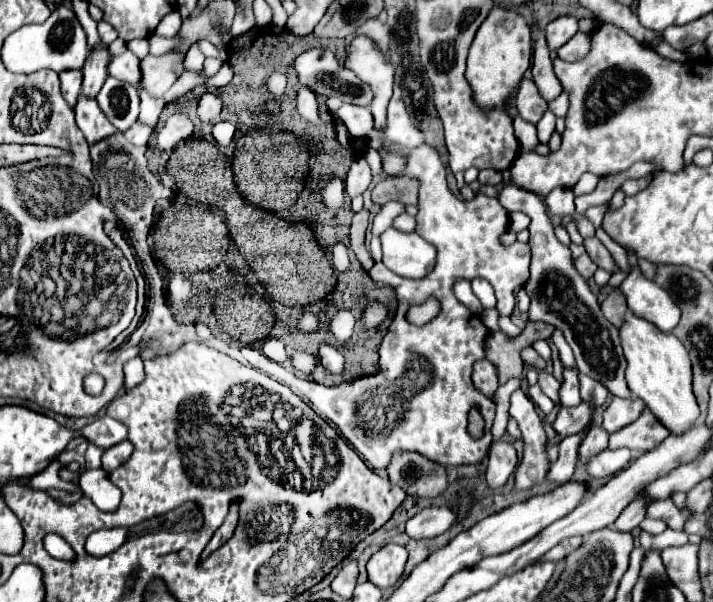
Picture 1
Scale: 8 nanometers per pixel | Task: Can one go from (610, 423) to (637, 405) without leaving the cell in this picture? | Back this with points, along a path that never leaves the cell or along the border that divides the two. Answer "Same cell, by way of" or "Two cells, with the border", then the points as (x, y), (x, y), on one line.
Same cell, by way of (626, 415)

